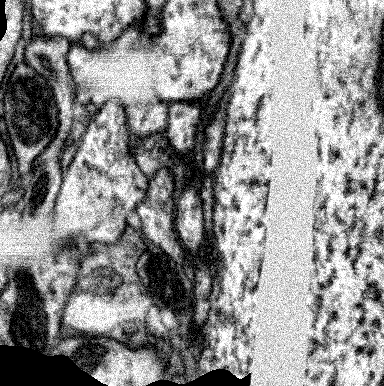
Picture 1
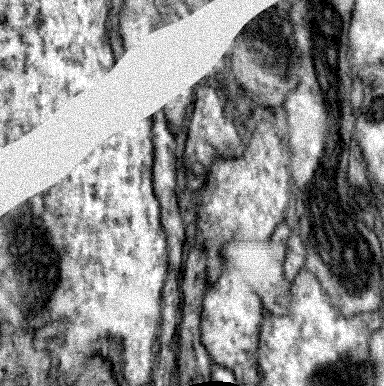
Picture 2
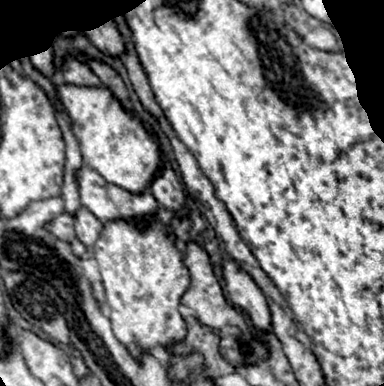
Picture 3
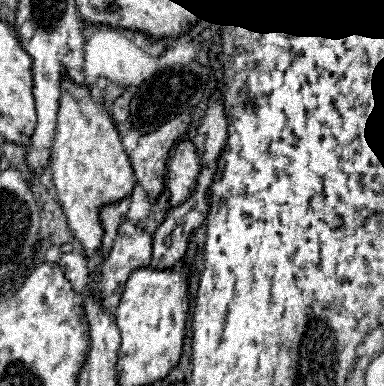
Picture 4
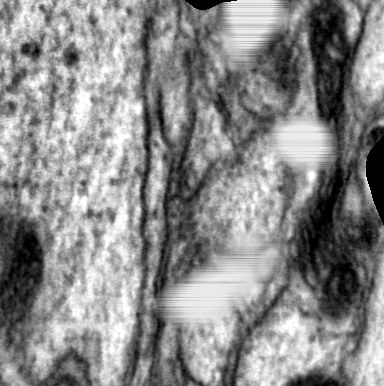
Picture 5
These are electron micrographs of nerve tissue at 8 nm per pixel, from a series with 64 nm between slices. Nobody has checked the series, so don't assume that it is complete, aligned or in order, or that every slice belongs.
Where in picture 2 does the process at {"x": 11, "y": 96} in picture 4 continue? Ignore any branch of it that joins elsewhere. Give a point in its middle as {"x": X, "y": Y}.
{"x": 377, "y": 22}

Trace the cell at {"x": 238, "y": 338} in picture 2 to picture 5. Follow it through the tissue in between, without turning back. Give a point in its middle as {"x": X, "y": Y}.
{"x": 209, "y": 326}

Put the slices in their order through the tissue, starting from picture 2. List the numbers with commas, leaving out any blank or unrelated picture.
2, 5, 3, 1, 4

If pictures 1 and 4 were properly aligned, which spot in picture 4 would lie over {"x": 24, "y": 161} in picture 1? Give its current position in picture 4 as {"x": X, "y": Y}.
{"x": 8, "y": 178}

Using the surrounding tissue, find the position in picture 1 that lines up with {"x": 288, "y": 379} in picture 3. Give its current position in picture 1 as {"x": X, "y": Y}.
{"x": 175, "y": 331}

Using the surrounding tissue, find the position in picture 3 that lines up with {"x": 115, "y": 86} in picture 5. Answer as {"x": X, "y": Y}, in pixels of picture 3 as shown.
{"x": 312, "y": 288}

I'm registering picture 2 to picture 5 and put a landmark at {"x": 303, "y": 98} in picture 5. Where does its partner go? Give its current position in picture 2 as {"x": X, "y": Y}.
{"x": 299, "y": 73}

